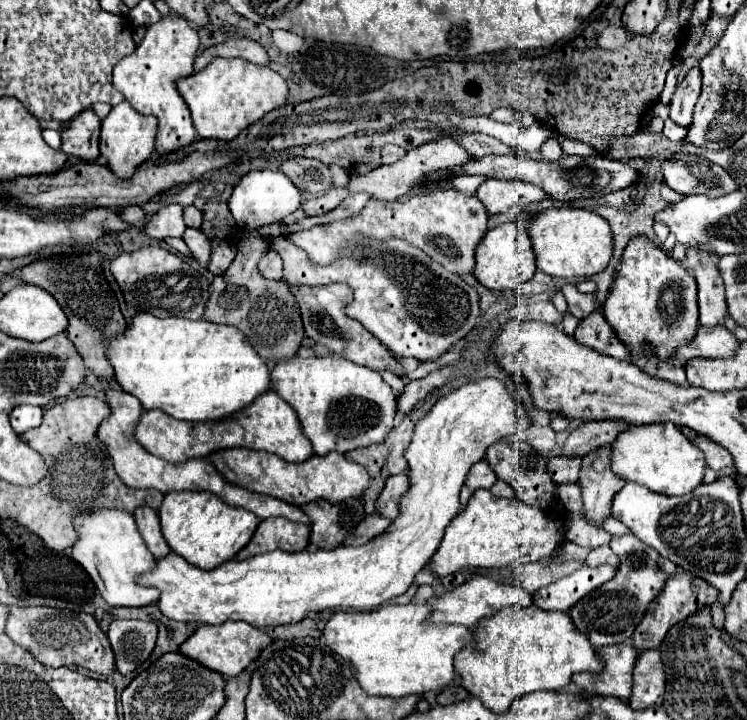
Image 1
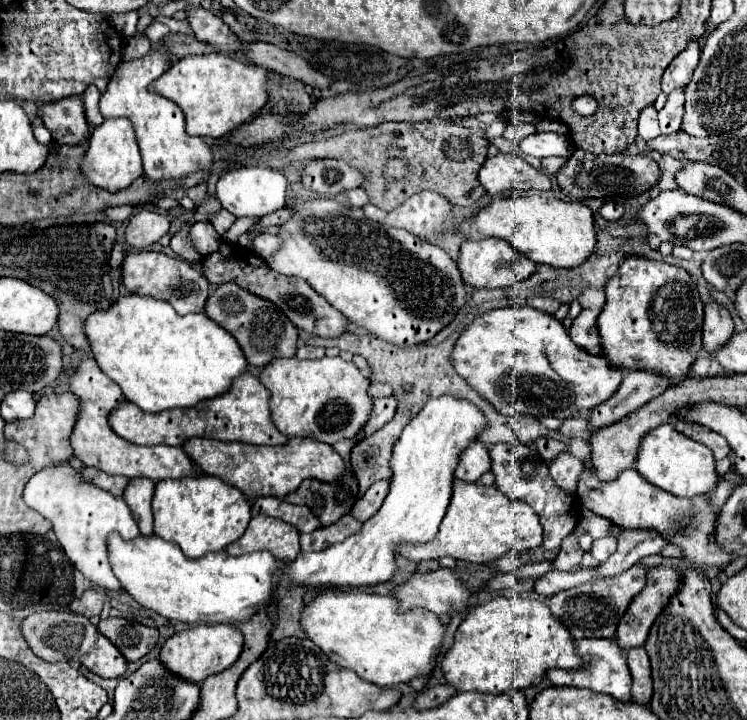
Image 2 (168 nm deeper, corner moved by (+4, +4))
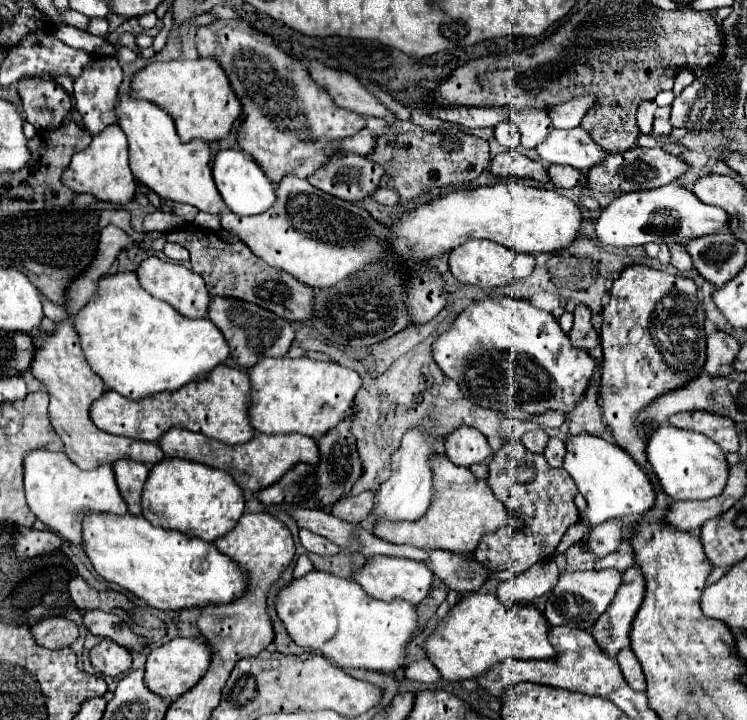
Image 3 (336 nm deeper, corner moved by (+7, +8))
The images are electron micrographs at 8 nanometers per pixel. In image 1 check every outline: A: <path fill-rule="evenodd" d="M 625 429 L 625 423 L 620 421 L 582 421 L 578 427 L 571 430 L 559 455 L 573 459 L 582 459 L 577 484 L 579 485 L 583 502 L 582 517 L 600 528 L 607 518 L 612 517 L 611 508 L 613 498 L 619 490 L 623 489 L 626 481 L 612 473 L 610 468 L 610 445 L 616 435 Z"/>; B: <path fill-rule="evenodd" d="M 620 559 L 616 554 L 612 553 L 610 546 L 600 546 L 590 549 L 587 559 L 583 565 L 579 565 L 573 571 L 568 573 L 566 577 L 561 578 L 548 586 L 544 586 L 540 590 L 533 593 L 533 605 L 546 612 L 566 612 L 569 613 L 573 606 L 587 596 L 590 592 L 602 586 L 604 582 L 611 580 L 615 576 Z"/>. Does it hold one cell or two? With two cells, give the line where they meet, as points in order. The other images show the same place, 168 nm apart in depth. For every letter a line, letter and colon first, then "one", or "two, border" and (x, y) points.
A: two, border (609, 445), (606, 444), (596, 449), (591, 449), (582, 458)
B: two, border (582, 565), (597, 566), (609, 564), (617, 567)

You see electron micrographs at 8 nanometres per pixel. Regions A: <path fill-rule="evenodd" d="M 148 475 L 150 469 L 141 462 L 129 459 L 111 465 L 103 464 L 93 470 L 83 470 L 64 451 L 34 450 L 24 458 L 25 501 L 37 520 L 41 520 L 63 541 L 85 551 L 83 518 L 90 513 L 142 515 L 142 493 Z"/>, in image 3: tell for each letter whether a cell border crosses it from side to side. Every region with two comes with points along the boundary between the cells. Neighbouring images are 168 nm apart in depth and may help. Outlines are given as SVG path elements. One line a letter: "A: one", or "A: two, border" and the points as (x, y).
A: two, border (111, 465), (119, 494), (125, 501), (129, 512)

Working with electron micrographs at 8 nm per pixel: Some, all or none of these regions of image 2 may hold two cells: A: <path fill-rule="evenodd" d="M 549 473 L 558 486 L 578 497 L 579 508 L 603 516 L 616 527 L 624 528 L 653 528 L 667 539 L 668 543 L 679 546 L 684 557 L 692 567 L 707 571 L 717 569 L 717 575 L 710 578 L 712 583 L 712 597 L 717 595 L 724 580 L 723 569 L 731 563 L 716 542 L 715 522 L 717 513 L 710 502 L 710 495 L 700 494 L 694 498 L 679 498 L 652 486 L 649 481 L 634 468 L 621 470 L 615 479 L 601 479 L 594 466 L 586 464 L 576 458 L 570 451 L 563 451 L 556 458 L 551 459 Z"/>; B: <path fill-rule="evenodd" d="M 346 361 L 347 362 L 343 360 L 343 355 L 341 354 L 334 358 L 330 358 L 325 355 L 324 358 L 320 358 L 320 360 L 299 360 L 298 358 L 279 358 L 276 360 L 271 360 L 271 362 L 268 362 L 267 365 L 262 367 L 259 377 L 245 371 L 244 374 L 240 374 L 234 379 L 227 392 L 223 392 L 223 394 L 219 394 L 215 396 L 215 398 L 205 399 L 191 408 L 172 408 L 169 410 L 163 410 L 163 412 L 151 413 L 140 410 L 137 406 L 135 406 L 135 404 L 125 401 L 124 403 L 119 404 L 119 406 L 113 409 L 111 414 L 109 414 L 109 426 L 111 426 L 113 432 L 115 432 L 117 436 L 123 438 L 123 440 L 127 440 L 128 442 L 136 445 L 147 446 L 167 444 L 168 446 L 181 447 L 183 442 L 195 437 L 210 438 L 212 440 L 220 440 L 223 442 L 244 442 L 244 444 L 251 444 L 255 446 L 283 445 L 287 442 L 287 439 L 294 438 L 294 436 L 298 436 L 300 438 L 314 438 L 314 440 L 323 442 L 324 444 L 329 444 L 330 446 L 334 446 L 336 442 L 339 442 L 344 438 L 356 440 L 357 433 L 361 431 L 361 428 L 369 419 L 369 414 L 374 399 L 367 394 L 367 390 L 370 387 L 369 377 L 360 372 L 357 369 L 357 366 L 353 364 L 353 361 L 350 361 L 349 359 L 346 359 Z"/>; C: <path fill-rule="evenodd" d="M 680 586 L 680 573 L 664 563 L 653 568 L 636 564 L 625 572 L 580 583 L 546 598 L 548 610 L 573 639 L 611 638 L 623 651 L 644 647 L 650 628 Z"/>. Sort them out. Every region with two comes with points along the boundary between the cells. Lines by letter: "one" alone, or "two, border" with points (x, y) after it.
A: two, border (587, 464), (577, 478), (575, 495)
B: two, border (259, 377), (258, 380), (269, 394), (270, 421), (288, 438)
C: two, border (647, 569), (643, 587), (630, 600), (615, 626), (615, 638)

